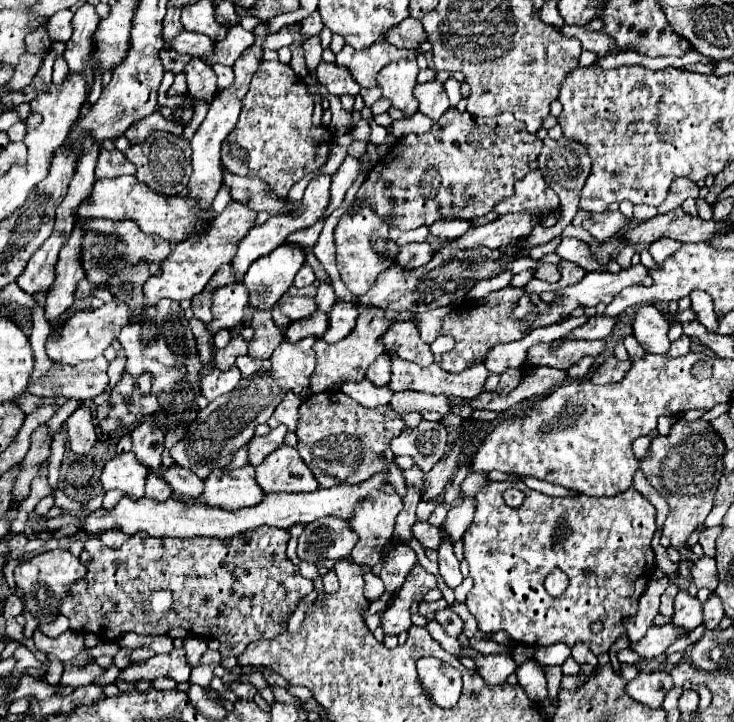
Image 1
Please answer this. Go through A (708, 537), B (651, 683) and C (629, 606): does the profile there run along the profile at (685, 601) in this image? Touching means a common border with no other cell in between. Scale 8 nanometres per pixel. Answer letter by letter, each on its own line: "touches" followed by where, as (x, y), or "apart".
A: apart
B: apart
C: apart

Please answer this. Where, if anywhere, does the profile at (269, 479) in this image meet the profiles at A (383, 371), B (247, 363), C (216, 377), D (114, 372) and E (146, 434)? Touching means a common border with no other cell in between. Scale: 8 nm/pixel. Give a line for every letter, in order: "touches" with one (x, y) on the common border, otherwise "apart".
A: apart
B: apart
C: apart
D: apart
E: apart

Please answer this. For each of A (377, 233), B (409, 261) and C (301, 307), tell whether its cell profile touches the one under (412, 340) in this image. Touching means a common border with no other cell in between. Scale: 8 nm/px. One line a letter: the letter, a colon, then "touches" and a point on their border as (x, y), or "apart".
A: apart
B: apart
C: apart

